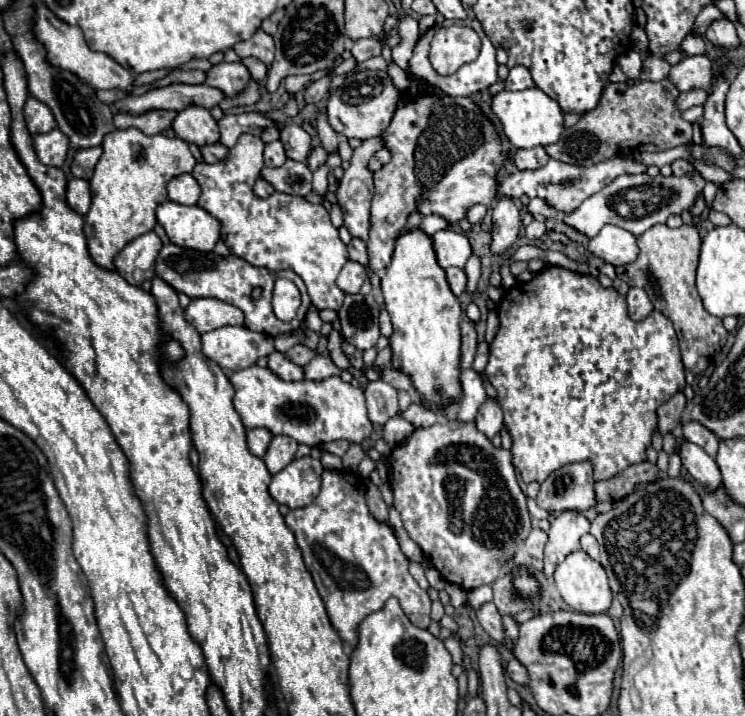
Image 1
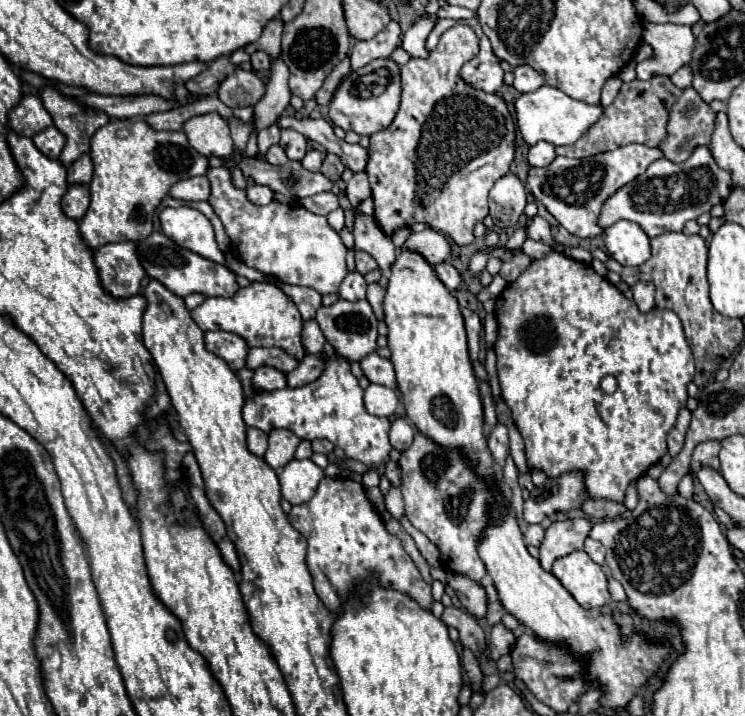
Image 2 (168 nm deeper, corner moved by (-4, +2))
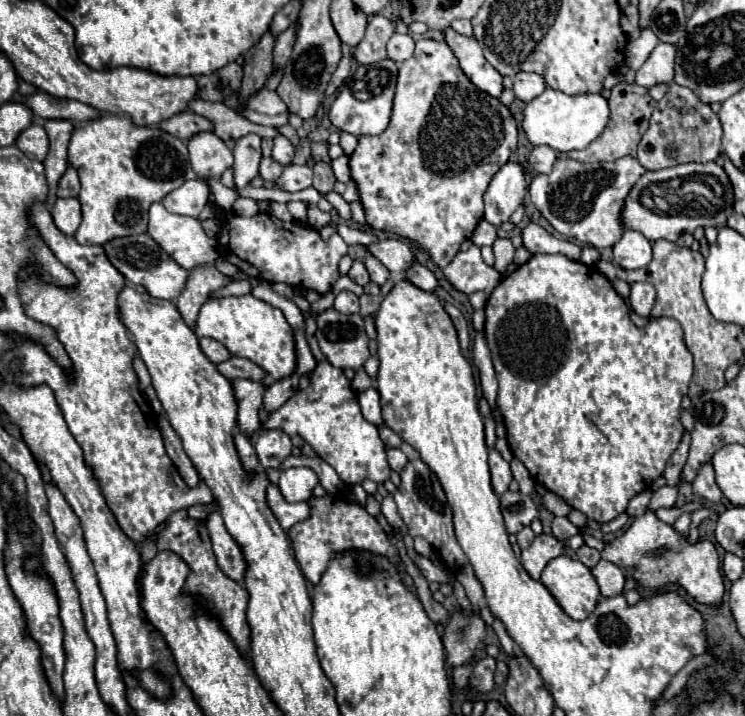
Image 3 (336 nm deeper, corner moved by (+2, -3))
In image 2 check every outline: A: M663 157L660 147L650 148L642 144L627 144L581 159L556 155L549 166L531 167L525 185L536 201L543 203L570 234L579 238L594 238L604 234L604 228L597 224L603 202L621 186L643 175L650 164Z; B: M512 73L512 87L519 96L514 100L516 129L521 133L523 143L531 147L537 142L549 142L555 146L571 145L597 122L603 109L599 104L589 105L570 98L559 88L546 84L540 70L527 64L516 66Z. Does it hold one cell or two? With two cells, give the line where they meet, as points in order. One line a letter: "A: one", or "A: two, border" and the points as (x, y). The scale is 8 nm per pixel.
A: one
B: two, border (545, 82), (533, 91), (519, 94)

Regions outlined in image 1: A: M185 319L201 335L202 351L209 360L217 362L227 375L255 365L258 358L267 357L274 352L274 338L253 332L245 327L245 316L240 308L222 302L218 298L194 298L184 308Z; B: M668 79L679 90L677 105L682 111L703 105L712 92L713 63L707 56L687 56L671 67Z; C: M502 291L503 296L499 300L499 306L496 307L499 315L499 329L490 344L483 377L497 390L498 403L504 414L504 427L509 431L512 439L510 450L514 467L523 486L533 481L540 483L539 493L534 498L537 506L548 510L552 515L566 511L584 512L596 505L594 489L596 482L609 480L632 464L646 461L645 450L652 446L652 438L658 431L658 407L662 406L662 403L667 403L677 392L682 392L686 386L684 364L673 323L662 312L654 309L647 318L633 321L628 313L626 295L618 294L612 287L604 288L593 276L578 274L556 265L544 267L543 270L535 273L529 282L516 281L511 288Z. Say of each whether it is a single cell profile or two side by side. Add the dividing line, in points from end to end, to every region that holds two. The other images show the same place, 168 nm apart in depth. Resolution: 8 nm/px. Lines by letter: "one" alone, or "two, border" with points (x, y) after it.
A: two, border (243, 325), (223, 325), (206, 331), (201, 335)
B: two, border (711, 87), (697, 87), (680, 93)
C: two, border (540, 483), (555, 469), (567, 463), (583, 460), (587, 460), (592, 466), (595, 483)

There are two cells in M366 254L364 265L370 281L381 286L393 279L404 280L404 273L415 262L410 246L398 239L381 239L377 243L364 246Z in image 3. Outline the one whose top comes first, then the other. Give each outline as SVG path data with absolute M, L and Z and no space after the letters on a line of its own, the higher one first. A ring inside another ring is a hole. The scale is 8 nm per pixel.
M381 239L377 243L365 245L364 248L387 268L394 282L404 280L405 271L415 262L410 246L398 239Z
M368 252L365 254L364 265L370 275L370 281L381 286L390 279L390 272L380 264L379 260L372 257Z

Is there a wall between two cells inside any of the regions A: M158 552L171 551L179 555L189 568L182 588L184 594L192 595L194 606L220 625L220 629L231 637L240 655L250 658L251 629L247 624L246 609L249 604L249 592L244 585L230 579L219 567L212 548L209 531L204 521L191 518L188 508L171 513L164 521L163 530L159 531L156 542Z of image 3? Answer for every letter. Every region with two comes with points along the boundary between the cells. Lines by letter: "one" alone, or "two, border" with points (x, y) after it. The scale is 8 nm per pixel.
A: one

